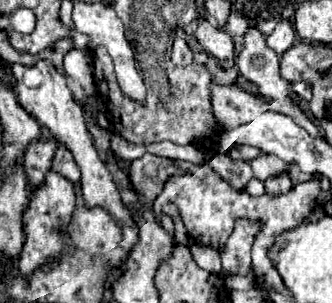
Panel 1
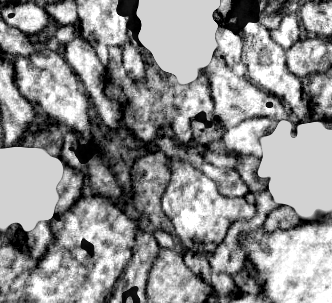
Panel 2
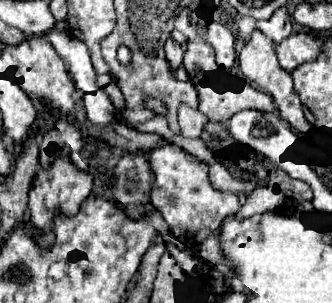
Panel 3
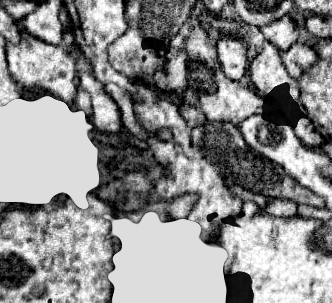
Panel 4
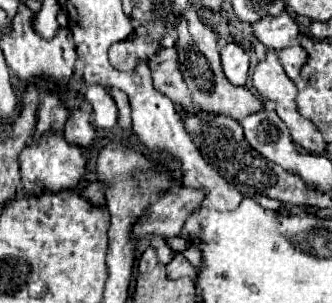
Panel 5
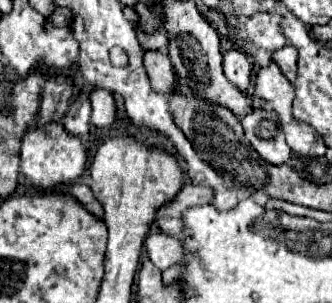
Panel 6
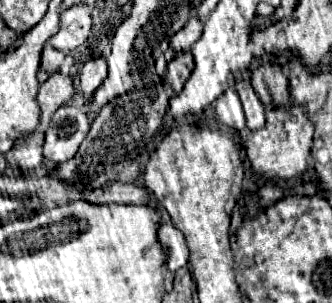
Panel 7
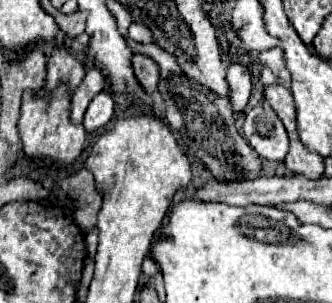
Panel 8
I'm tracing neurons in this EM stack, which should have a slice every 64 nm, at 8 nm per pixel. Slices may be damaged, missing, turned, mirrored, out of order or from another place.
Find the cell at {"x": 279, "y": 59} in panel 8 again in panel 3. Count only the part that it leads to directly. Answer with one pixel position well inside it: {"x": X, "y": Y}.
{"x": 296, "y": 49}

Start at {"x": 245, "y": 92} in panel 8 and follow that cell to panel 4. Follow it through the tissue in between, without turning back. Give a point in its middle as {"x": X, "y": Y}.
{"x": 232, "y": 55}

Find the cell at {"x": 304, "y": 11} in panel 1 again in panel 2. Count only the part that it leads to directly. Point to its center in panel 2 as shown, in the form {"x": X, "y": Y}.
{"x": 331, "y": 20}

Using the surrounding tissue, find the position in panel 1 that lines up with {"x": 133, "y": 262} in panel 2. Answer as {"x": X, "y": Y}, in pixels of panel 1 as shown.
{"x": 140, "y": 256}

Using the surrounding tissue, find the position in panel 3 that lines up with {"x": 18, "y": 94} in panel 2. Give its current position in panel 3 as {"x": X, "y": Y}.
{"x": 26, "y": 101}

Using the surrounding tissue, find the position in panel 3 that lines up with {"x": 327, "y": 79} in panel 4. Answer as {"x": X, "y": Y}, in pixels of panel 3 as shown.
{"x": 319, "y": 72}

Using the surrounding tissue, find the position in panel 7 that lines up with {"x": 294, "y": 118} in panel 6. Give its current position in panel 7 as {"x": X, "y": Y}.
{"x": 37, "y": 118}

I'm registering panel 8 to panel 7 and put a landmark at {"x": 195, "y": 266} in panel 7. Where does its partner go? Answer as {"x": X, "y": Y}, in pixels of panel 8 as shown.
{"x": 136, "y": 266}

